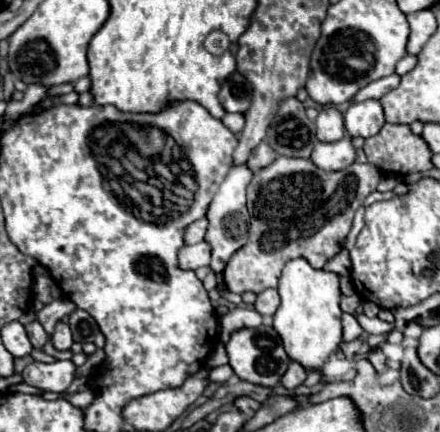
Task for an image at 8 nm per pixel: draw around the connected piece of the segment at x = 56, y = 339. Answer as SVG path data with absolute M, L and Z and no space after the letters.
M57 322L55 326L55 332L51 336L51 342L57 350L69 350L71 344L73 344L73 338L71 338L71 330L65 322Z

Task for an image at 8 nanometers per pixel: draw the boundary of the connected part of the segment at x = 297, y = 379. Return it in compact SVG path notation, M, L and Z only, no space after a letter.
M291 362L291 366L287 368L287 374L283 374L281 386L291 392L291 390L295 390L305 380L305 376L307 376L307 372L303 370L303 366L297 364L297 362Z

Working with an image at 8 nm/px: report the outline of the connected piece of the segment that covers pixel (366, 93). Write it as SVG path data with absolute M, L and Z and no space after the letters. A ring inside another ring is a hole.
M391 74L391 76L379 78L379 80L367 84L363 90L359 90L351 102L363 102L363 100L369 100L369 98L379 100L383 94L387 94L389 90L393 90L393 88L399 84L399 80L401 80L401 78L399 78L397 74Z

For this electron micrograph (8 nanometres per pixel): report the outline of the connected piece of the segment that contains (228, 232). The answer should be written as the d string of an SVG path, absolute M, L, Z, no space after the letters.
M243 164L243 166L233 166L219 186L217 194L211 200L211 206L207 208L207 234L205 242L211 246L211 270L221 272L229 258L247 242L247 232L249 232L249 212L245 208L245 188L251 182L253 172Z

